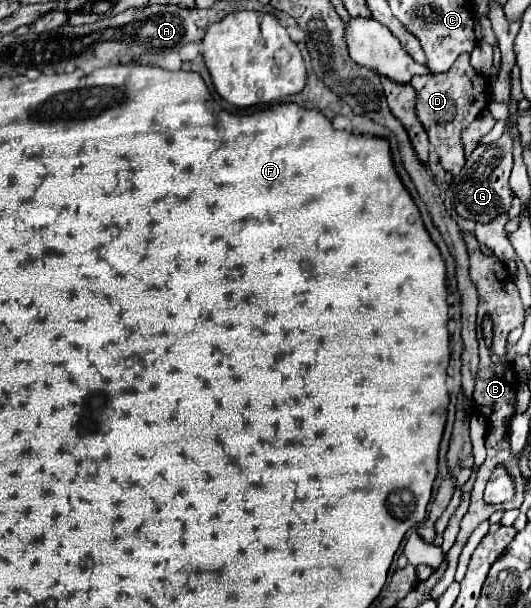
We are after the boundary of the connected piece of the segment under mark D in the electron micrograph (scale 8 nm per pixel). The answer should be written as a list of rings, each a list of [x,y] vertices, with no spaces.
[[[459,56],[459,60],[455,60],[451,70],[447,70],[445,74],[415,76],[415,80],[411,80],[411,86],[417,92],[417,104],[415,104],[417,118],[423,124],[443,170],[451,172],[451,180],[455,180],[465,164],[461,130],[467,128],[485,110],[489,102],[489,84],[469,64],[469,56]]]

